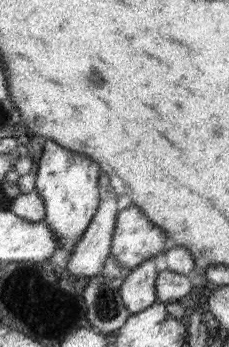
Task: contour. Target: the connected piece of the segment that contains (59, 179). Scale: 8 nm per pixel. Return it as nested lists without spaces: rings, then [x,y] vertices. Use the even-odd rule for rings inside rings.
[[[45,141],[38,172],[36,173],[35,192],[42,198],[45,205],[46,225],[58,237],[60,249],[72,252],[80,237],[88,229],[100,203],[98,194],[98,177],[101,167],[79,153],[74,153],[55,141]]]

